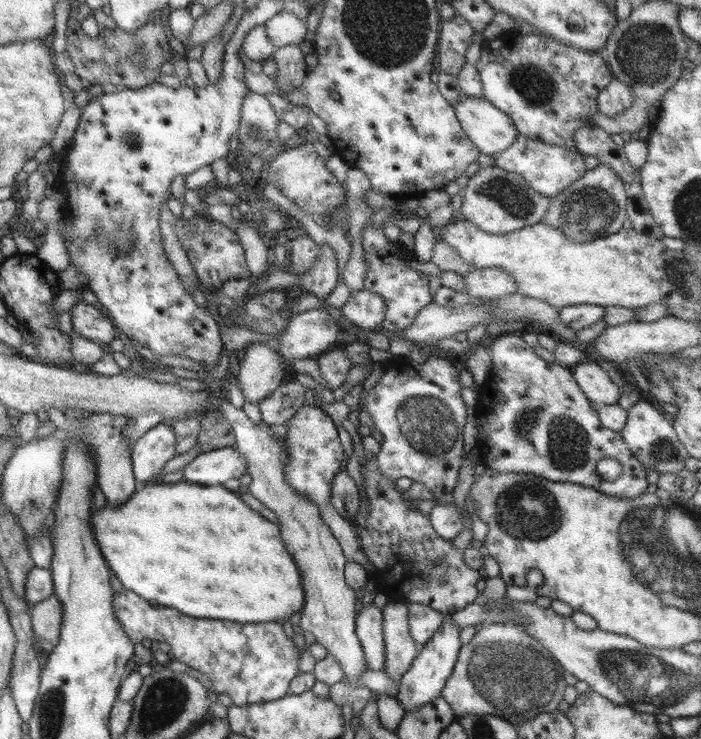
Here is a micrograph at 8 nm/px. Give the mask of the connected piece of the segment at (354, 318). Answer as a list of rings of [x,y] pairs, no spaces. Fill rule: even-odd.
[[[364,288],[352,294],[341,308],[352,324],[367,330],[381,328],[386,309],[386,303],[379,294]]]

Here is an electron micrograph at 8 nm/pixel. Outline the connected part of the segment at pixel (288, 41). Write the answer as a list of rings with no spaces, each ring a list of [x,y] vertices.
[[[288,9],[275,14],[268,22],[265,22],[270,42],[277,48],[284,48],[295,44],[298,46],[308,36],[308,24],[304,19],[299,19]]]

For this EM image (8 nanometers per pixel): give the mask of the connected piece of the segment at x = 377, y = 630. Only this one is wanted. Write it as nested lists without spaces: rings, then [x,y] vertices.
[[[374,603],[364,607],[356,618],[355,631],[362,645],[366,671],[385,670],[383,619],[383,610]]]

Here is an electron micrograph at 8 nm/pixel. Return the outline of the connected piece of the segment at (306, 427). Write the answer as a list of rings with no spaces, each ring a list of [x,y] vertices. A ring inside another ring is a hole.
[[[304,406],[298,413],[286,423],[287,438],[287,465],[284,467],[286,484],[290,484],[294,490],[305,494],[314,501],[321,510],[322,518],[333,532],[336,540],[342,545],[343,553],[348,561],[355,561],[368,572],[374,572],[372,563],[362,552],[361,544],[354,528],[348,518],[342,516],[330,502],[332,482],[341,470],[344,460],[344,448],[338,438],[339,431],[336,424],[328,414],[315,406]]]

